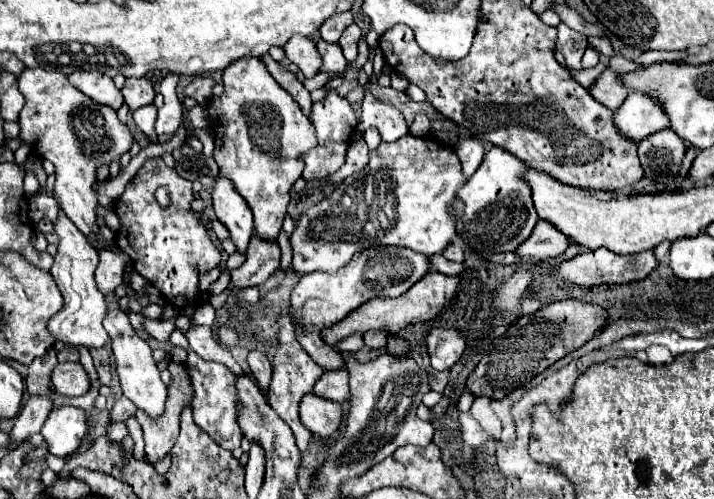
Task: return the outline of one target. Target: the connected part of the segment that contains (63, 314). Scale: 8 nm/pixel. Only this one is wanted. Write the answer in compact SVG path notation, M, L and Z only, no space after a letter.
M60 208L58 218L54 220L54 232L58 234L58 254L54 256L54 266L50 274L54 276L62 296L64 296L64 308L48 322L48 330L56 340L68 342L72 346L82 344L82 346L104 346L108 342L108 332L102 326L102 320L106 316L106 306L104 306L104 296L100 294L96 280L94 280L94 270L99 263L99 254L86 238L76 230L72 220L64 214Z

